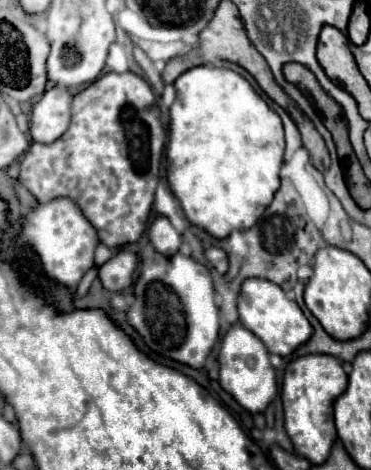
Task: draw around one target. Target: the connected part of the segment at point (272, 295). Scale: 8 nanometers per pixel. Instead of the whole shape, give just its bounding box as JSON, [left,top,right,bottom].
[237,277,313,357]

